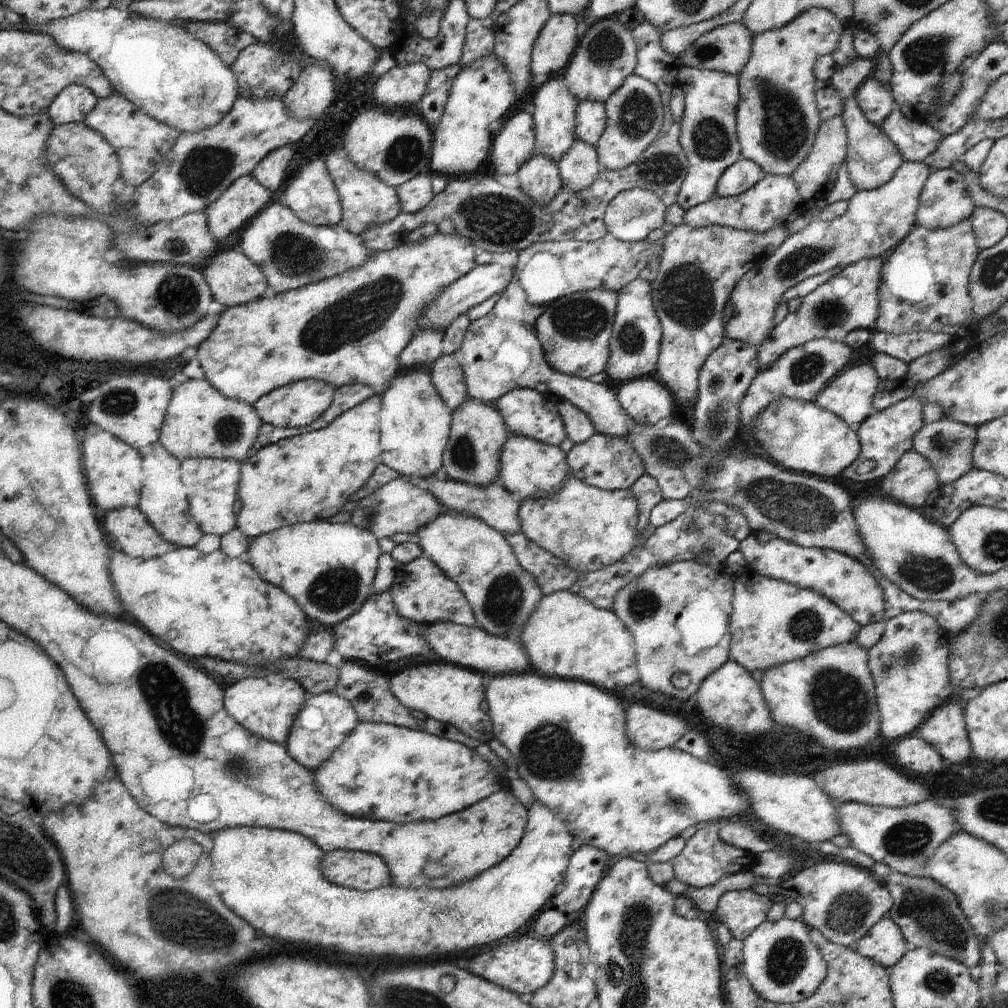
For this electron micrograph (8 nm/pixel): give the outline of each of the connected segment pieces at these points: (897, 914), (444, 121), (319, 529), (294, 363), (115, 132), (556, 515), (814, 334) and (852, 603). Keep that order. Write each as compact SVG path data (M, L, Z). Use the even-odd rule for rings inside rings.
M891 871L880 879L892 896L893 905L888 917L913 948L926 947L933 953L958 960L969 969L981 964L982 941L962 912L956 895L942 884L926 876L911 877Z
M494 53L488 60L480 59L476 62L470 62L466 68L460 70L456 74L456 78L452 80L444 114L434 128L432 154L430 154L431 174L445 175L449 179L474 174L486 160L492 146L494 135L488 129L490 124L499 121L513 104L514 88L512 88L512 80L510 80L508 70L504 70L503 65L496 60Z
M319 520L250 537L245 559L264 582L276 585L291 596L308 618L332 629L358 612L370 596L378 558L383 554L379 541L355 524Z
M438 231L433 236L426 238L426 240L420 240L420 242L414 242L414 244L410 242L410 244L406 243L389 251L376 251L372 256L368 257L366 264L362 264L360 268L354 268L354 270L347 270L344 274L340 274L340 276L334 276L334 278L328 278L328 280L322 280L322 282L315 282L314 284L307 284L306 286L302 286L302 288L277 294L270 299L262 298L248 304L228 307L227 310L220 313L220 320L218 320L216 328L210 332L210 336L198 347L198 360L202 370L204 370L205 379L220 394L250 405L253 405L259 398L266 396L268 392L276 390L276 388L308 379L324 380L326 384L336 386L336 389L358 382L364 384L364 386L370 386L374 392L381 394L389 387L389 380L400 369L397 366L400 352L408 346L416 331L419 330L418 318L424 314L424 310L430 306L430 302L448 284L456 282L460 276L466 274L466 272L470 272L476 266L474 258L478 253L477 248L474 248L474 244L468 238L462 238L458 233L442 234L442 232Z
M112 94L104 100L99 98L92 112L88 112L88 116L85 116L83 123L88 125L88 128L96 130L100 136L104 136L104 140L114 148L124 182L134 187L140 186L156 172L181 133L178 129L144 114L130 100L118 94Z
M569 472L556 494L521 501L518 520L528 540L560 558L576 572L594 572L616 564L635 547L639 512L629 489L607 491L596 488ZM568 534L572 534L572 538L568 538ZM580 536L584 540L580 540ZM568 542L574 544L568 548Z
M880 256L858 260L805 296L798 310L788 313L780 324L776 324L768 338L757 349L758 370L769 369L784 352L810 340L828 338L844 343L845 336L852 330L874 331L880 312L879 288L883 263Z
M752 532L739 542L739 545L747 569L752 569L762 576L798 586L798 588L812 589L820 593L820 596L831 600L842 612L848 613L848 616L851 616L852 620L861 627L887 620L883 614L882 588L868 572L868 568L856 558L835 550L798 546L766 532L760 532L760 534Z

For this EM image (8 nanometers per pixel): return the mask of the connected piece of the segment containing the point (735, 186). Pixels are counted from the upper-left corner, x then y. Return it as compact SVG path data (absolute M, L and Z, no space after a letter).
M740 158L720 176L716 195L720 197L740 196L767 174L756 162Z

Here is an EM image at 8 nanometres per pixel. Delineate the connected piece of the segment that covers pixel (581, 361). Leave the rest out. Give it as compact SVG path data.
M589 290L572 293L548 304L536 320L536 332L548 364L558 372L587 379L606 370L618 292Z

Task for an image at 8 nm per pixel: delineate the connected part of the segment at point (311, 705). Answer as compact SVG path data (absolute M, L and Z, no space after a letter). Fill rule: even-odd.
M334 691L310 696L292 722L292 730L288 734L285 748L298 764L308 770L316 770L320 768L320 764L324 764L324 760L332 756L334 750L346 740L346 736L358 723L358 716L352 704Z

